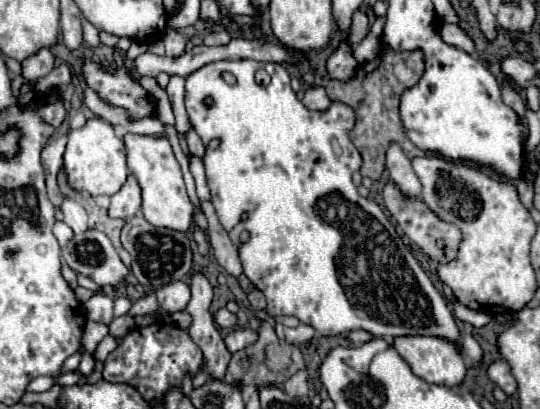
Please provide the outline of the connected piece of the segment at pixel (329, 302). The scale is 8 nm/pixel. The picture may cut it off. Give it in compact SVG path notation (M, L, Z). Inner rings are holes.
M239 59L239 61L217 61L217 63L209 63L201 69L197 69L195 73L191 73L187 77L187 93L185 93L185 107L187 107L187 115L191 121L191 127L197 131L197 135L203 139L203 143L207 145L211 139L219 139L219 147L213 151L207 151L203 157L205 163L205 171L207 171L207 181L209 181L209 189L211 189L211 203L217 209L219 221L225 227L225 231L231 231L243 217L243 213L249 215L249 233L251 239L247 243L243 243L239 247L239 257L243 263L243 273L251 279L251 283L261 289L267 297L267 313L271 317L277 315L295 315L301 323L311 325L317 333L321 335L341 335L345 331L353 331L353 329L365 329L375 337L403 337L403 335L429 335L429 337L439 337L439 339L447 339L451 343L455 343L459 349L463 349L461 345L461 331L457 327L455 315L453 311L447 307L445 299L441 297L441 293L433 287L431 279L427 277L427 273L421 269L421 265L417 263L417 259L411 255L411 251L407 249L407 245L399 239L395 227L389 223L389 219L385 217L385 213L381 211L381 207L375 201L369 201L365 197L361 197L357 193L357 187L351 181L353 171L357 171L361 167L361 153L357 151L357 147L351 143L349 139L349 131L355 125L355 111L341 103L341 101L331 101L327 111L311 111L307 109L297 95L291 89L289 83L289 73L283 65L279 63L261 63L261 61L253 61L253 59ZM263 67L269 75L271 75L271 83L267 87L261 87L255 83L255 71ZM223 71L229 71L235 75L237 83L235 85L227 85L223 81ZM205 97L211 97L211 105L205 103Z

